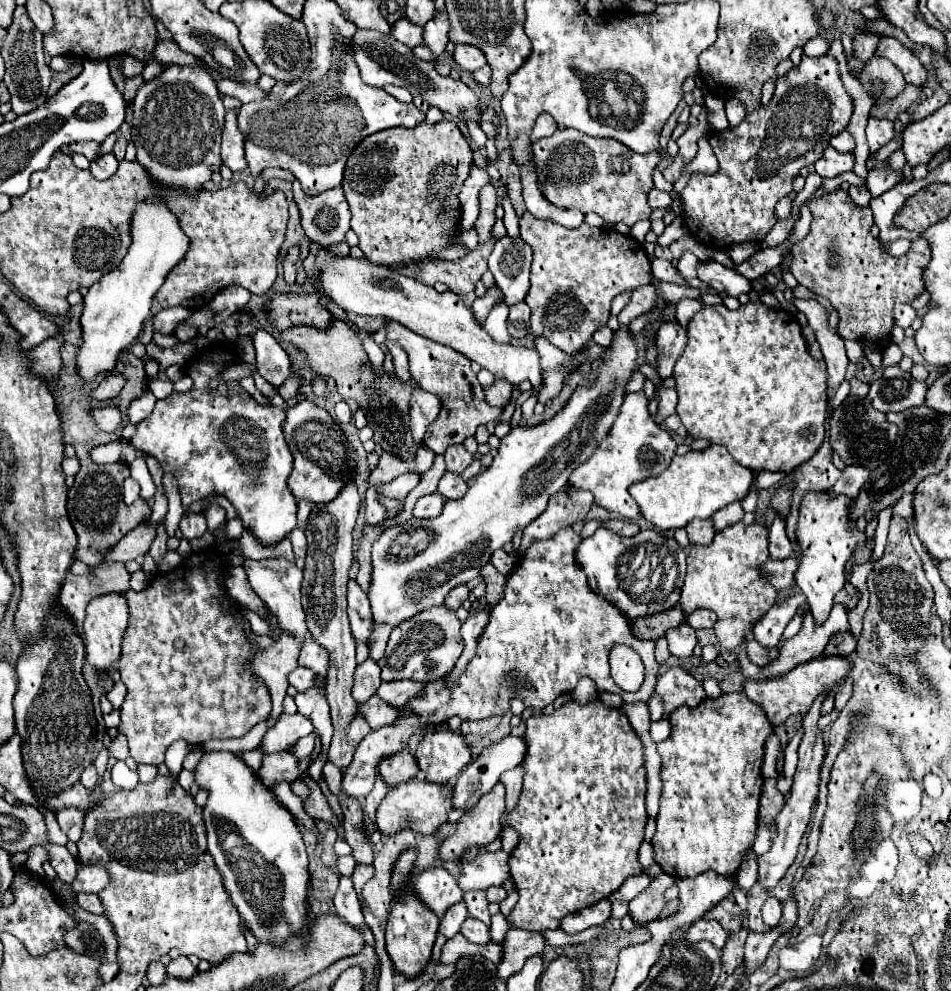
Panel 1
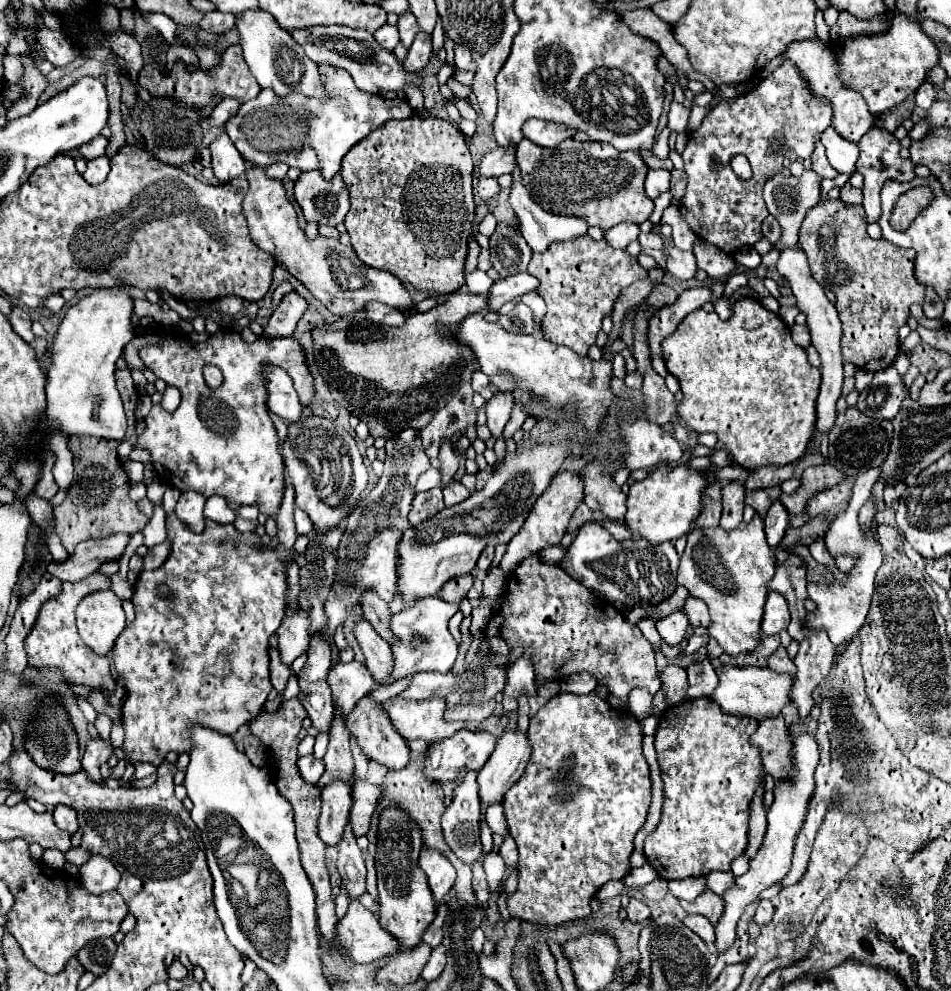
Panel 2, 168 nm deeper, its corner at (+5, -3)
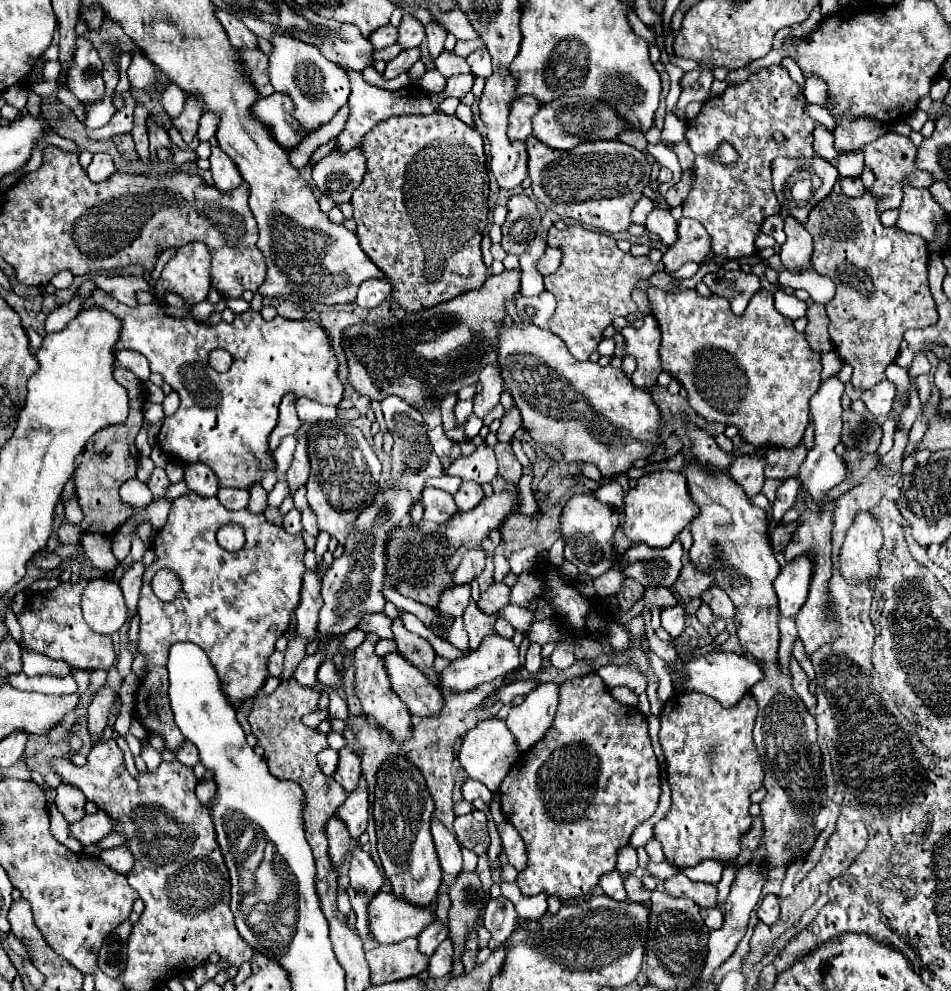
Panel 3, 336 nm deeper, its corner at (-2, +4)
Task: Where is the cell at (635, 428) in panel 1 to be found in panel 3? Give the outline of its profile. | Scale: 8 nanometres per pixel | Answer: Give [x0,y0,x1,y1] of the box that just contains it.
[594,484,624,514]

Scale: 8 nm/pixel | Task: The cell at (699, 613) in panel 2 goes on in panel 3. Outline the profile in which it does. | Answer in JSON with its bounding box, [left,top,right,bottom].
[700,586,734,620]

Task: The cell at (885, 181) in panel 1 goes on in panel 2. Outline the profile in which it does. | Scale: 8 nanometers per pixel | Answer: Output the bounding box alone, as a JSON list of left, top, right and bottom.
[857,127,915,223]

